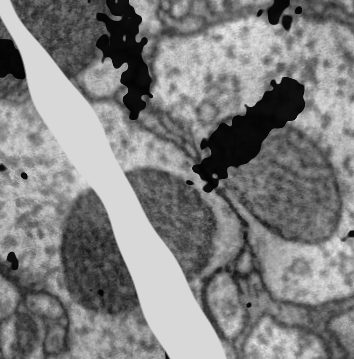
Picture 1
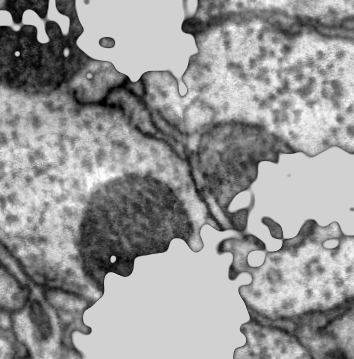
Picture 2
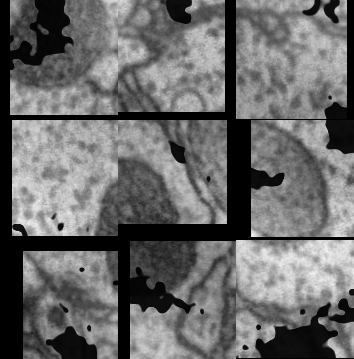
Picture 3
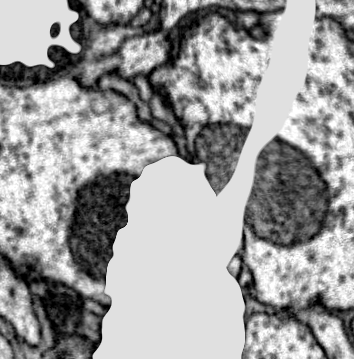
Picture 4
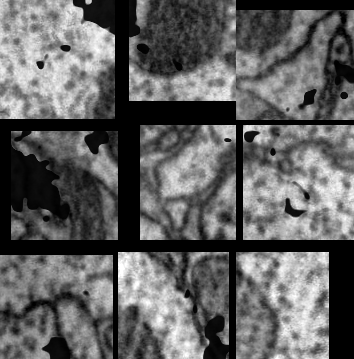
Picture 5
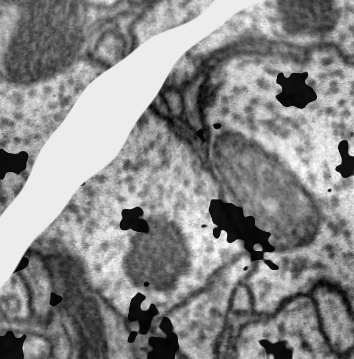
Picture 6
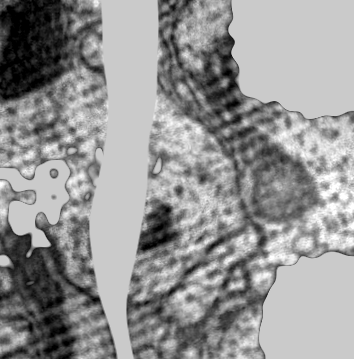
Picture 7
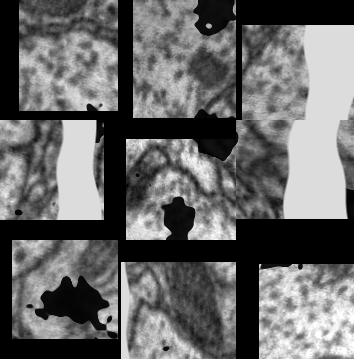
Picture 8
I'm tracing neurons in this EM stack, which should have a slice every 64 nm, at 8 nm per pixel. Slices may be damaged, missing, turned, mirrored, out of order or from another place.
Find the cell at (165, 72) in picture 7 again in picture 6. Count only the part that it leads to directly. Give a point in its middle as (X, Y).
(110, 51)

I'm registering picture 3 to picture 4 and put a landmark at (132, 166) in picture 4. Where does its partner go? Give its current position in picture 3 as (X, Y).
(138, 154)

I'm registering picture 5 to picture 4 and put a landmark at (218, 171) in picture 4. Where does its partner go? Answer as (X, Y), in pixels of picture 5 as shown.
(215, 304)

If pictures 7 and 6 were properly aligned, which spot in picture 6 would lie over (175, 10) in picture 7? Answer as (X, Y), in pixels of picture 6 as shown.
(145, 0)

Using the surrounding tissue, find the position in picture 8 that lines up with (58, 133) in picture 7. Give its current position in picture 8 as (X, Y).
(321, 276)

